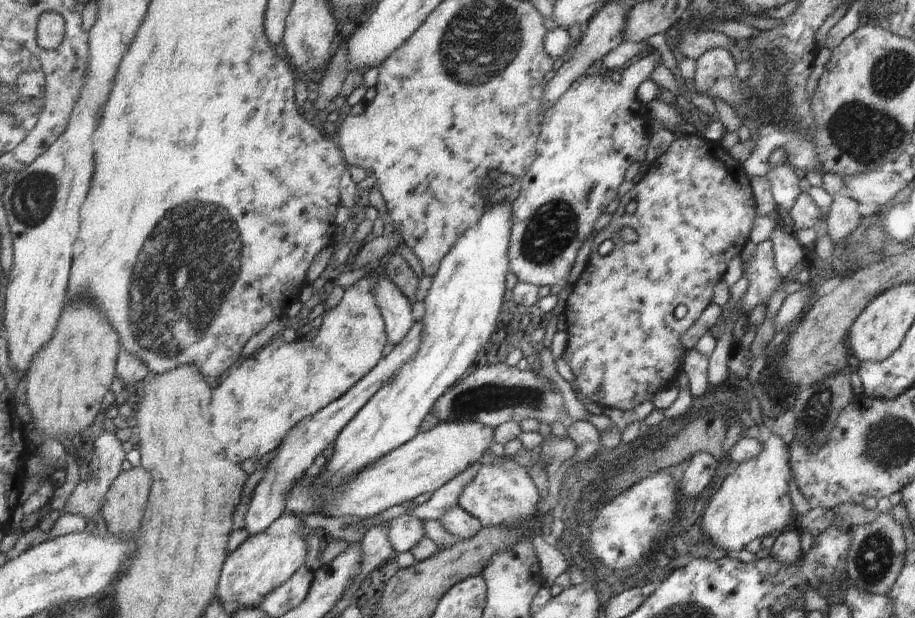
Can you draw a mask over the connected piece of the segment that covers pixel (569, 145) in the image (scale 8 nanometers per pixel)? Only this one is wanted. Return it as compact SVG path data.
M651 50L647 57L634 63L627 70L622 71L624 80L620 84L616 84L612 81L611 72L602 70L598 71L596 75L584 74L579 76L571 85L570 88L545 112L544 120L541 126L541 131L535 144L536 147L536 158L530 167L530 170L523 176L521 181L521 190L518 197L512 204L513 215L511 216L511 239L508 249L509 268L514 274L516 274L520 282L539 286L566 286L568 275L574 260L576 260L576 254L584 241L589 237L591 232L594 230L594 222L598 220L598 216L604 212L604 208L616 199L618 194L618 187L624 182L624 174L626 170L630 168L633 162L639 164L645 162L645 152L649 143L649 111L647 105L638 102L636 98L636 87L645 80L650 79L651 72L655 66L658 66L661 61L660 53L657 50Z

